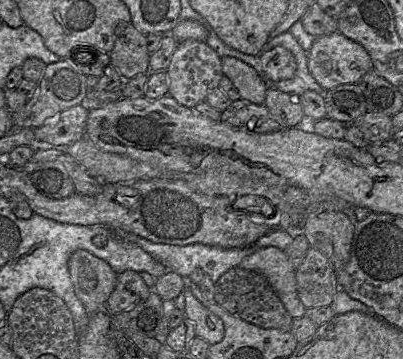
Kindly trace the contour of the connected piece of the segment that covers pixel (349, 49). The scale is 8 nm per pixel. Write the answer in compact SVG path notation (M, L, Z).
M339 31L316 38L308 51L308 69L319 85L328 91L339 85L356 84L370 70L373 62L366 49Z

